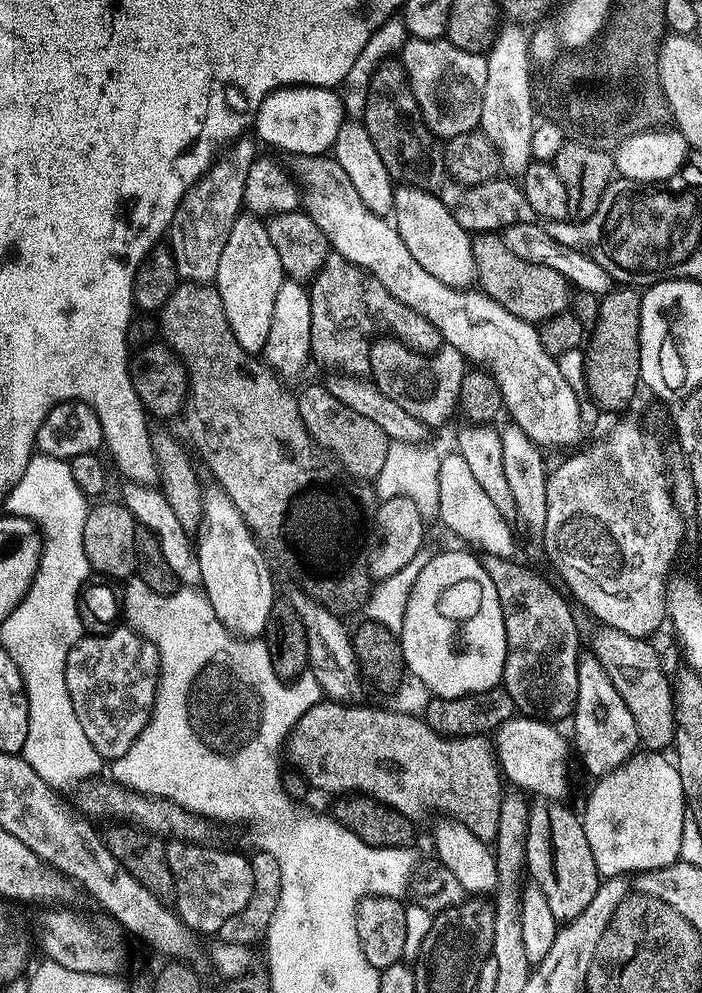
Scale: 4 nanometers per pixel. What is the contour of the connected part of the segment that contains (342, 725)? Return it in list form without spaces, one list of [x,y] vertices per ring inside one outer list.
[[[321,702],[306,710],[286,741],[287,755],[292,755],[291,763],[303,773],[313,789],[340,794],[363,792],[409,818],[417,818],[423,812],[444,811],[452,816],[448,818],[468,827],[478,839],[496,840],[502,773],[484,736],[446,737],[435,732],[419,715],[391,712],[388,708],[363,708],[360,704],[352,704],[349,708],[346,705],[344,702]]]

